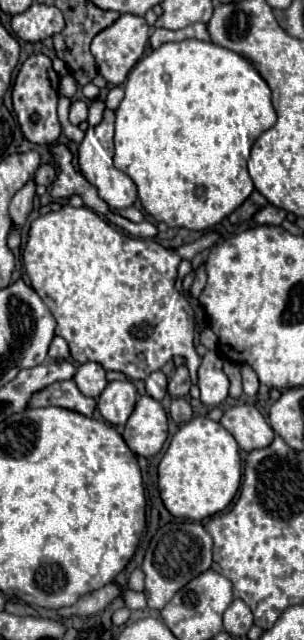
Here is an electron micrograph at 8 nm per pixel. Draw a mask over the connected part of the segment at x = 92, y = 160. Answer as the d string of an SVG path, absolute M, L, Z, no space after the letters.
M105 109L103 121L97 127L87 129L85 139L79 145L79 171L97 187L99 197L105 199L109 203L109 207L127 209L137 201L137 185L133 183L131 177L127 177L123 171L113 167L113 153L115 153L115 145L113 145L115 127L113 127L113 123L115 123L113 111Z

